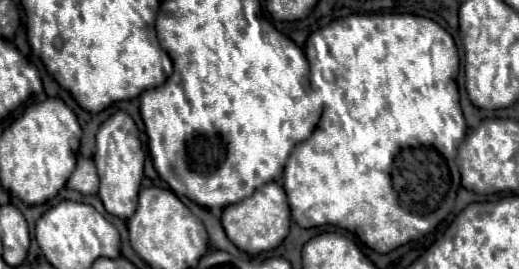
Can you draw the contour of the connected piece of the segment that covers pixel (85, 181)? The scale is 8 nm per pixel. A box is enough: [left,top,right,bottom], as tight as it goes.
[66,157,98,195]

